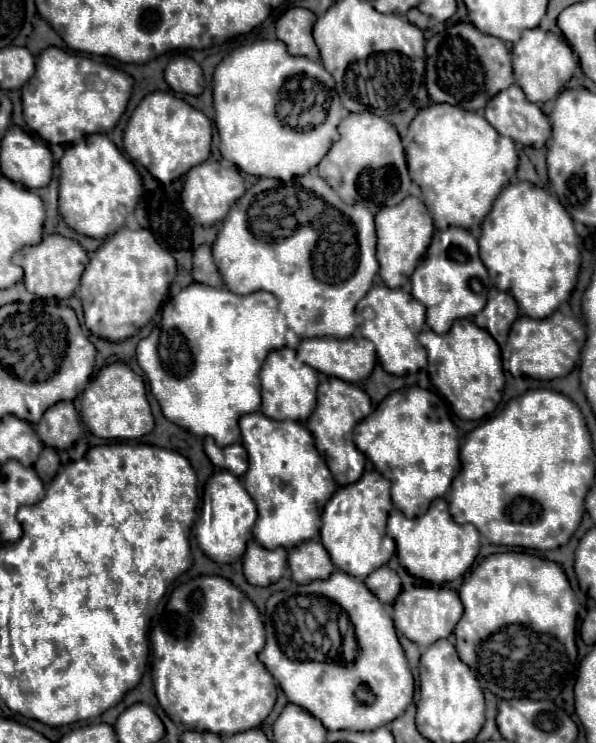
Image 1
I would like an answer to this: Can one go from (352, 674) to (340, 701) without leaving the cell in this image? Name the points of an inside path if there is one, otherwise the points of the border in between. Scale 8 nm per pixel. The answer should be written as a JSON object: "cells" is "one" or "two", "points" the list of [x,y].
{"cells":"one","points":[[344,688]]}

